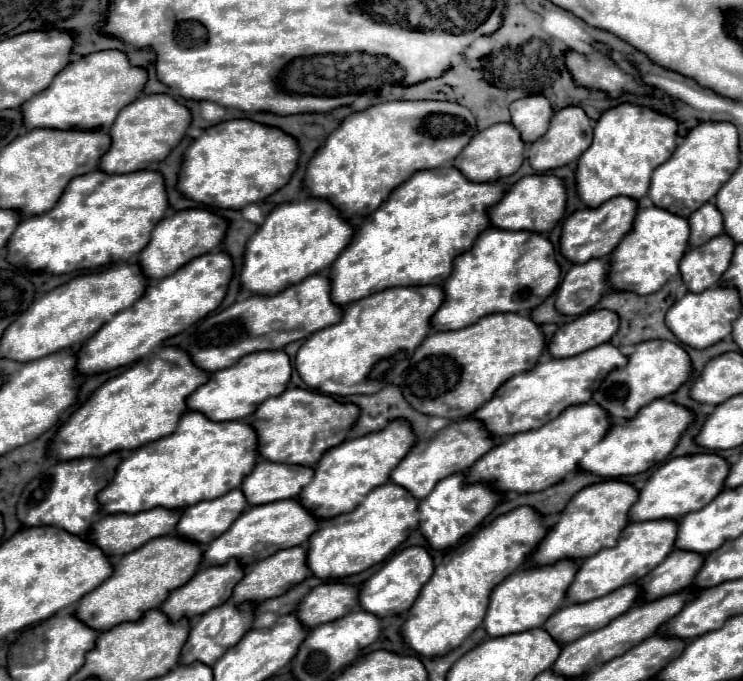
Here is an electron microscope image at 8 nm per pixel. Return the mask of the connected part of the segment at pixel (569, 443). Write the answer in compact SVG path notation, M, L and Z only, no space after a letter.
M594 403L570 407L540 429L516 433L514 437L508 437L506 441L498 443L468 469L468 481L490 481L500 493L532 493L548 489L560 483L568 473L578 467L582 453L598 445L598 441L606 437L606 429L610 429L610 425L610 417L606 417L606 413L602 413L602 409L598 409L598 405Z

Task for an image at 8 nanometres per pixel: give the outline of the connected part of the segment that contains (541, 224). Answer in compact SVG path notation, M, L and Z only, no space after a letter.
M528 175L522 177L504 197L498 205L494 205L488 215L494 227L500 229L512 229L512 231L536 231L536 233L548 233L552 231L566 213L566 185L556 175Z

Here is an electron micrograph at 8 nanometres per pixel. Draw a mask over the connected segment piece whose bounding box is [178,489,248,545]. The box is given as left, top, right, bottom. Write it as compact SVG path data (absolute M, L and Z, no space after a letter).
M232 489L214 501L200 501L198 505L182 511L178 535L206 545L230 529L246 507L246 497L242 497L240 489Z

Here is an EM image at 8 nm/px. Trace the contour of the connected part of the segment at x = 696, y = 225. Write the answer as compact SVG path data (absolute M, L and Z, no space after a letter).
M714 203L702 205L702 209L694 211L688 217L688 221L690 221L690 229L692 229L690 231L690 247L704 245L712 237L724 233L722 215L718 213L718 209L714 209Z

